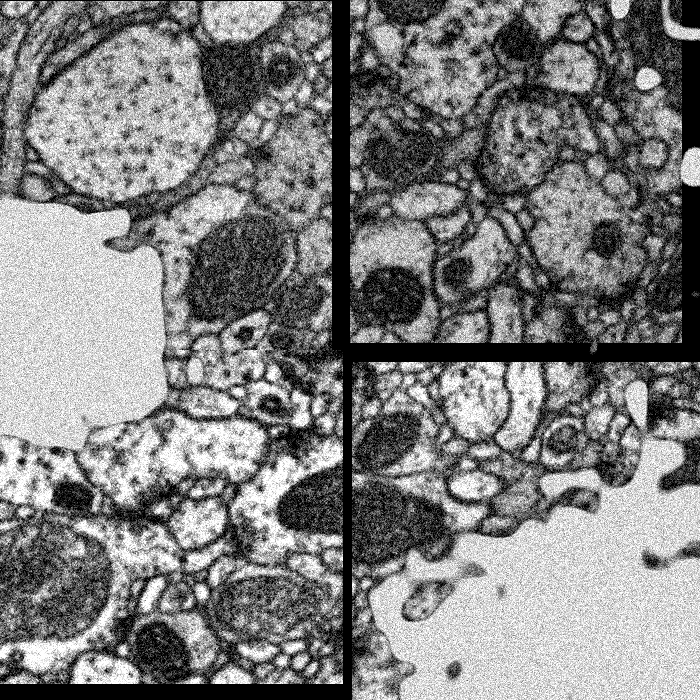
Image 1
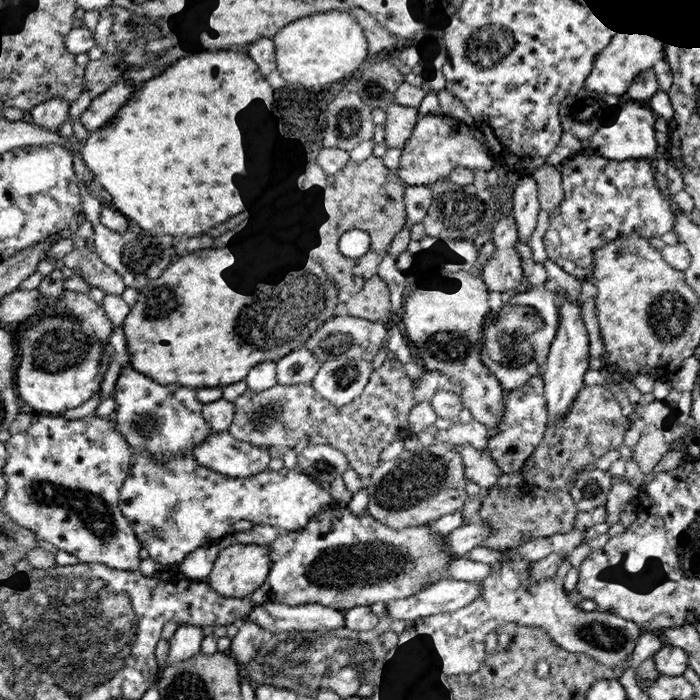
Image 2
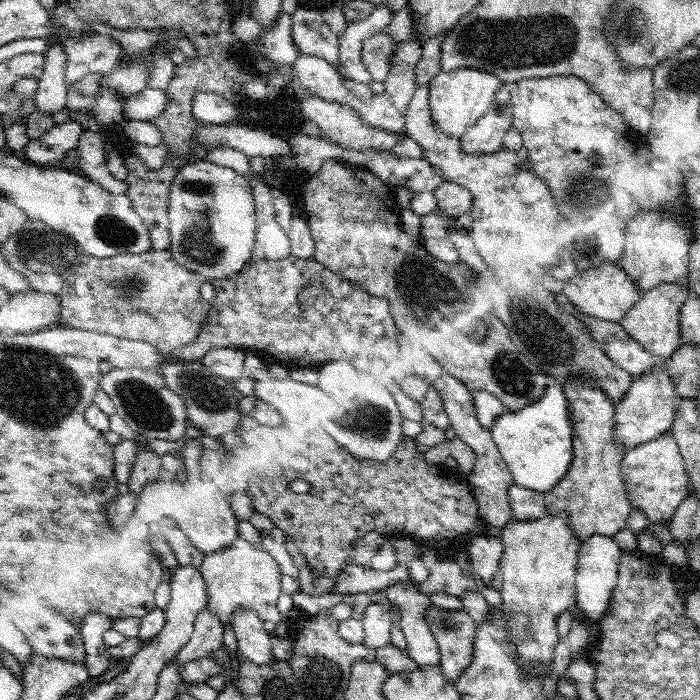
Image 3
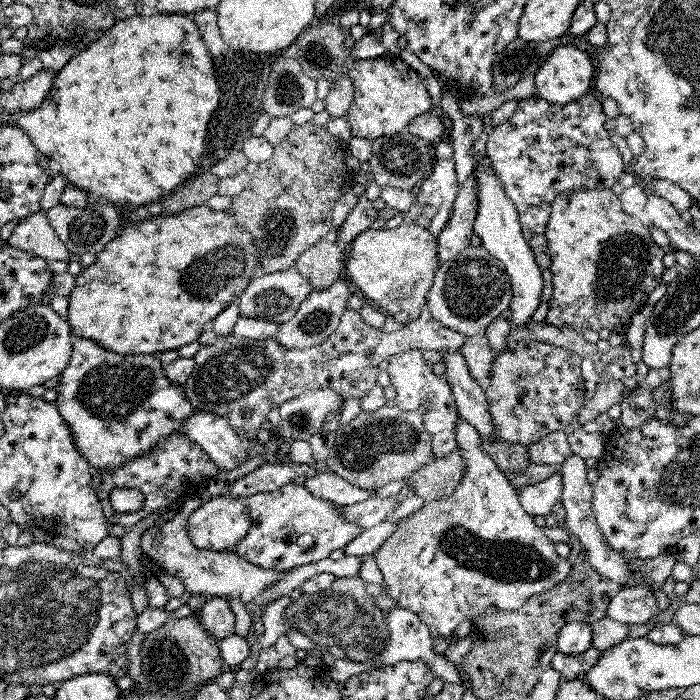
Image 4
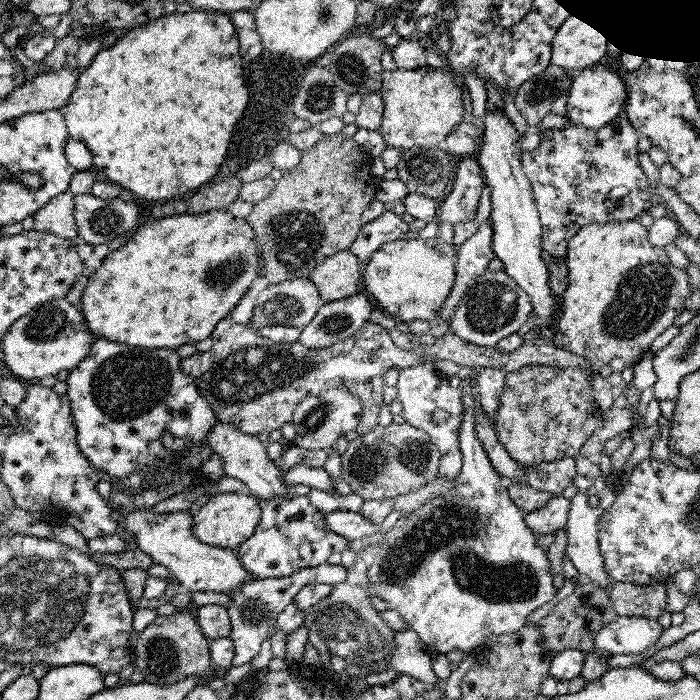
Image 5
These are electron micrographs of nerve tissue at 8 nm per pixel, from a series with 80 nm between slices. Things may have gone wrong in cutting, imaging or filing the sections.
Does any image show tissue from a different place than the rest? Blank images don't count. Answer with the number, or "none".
3

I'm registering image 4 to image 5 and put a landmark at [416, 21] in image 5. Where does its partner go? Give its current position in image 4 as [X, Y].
[376, 9]

